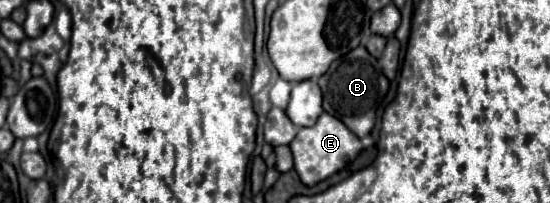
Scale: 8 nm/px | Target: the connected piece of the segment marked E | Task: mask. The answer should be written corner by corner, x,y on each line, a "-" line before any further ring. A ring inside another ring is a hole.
323,113
317,119
317,125
299,129
295,139
289,143
289,149
293,155
293,169
297,171
301,183
305,187
313,187
315,183
341,171
347,165
347,161
353,161
357,157
357,153
363,149
363,145
359,141
359,137
355,133
351,133
337,117

